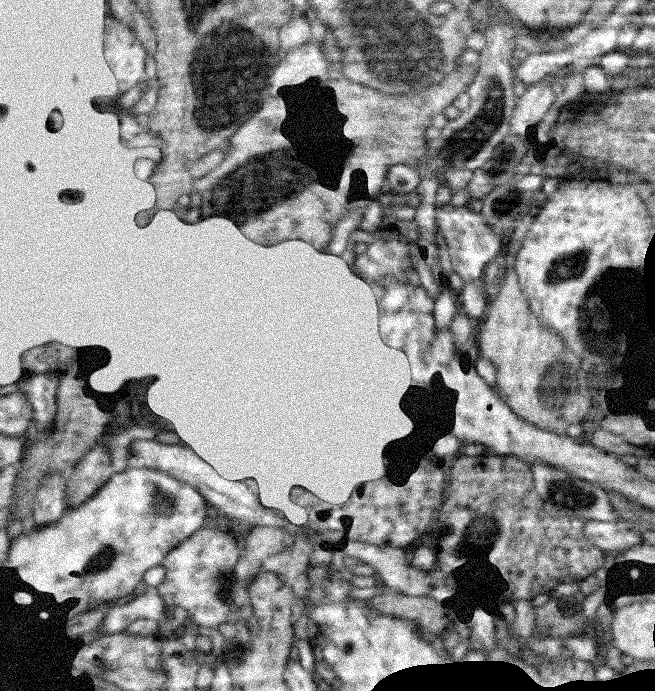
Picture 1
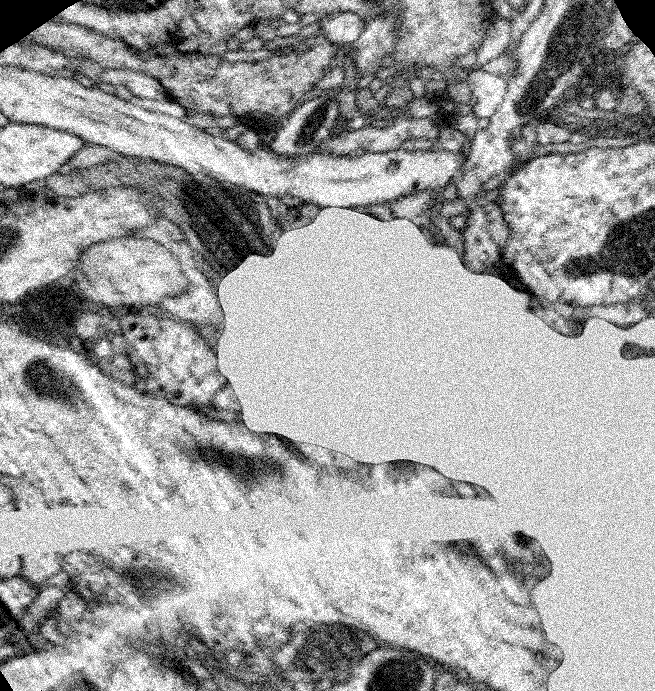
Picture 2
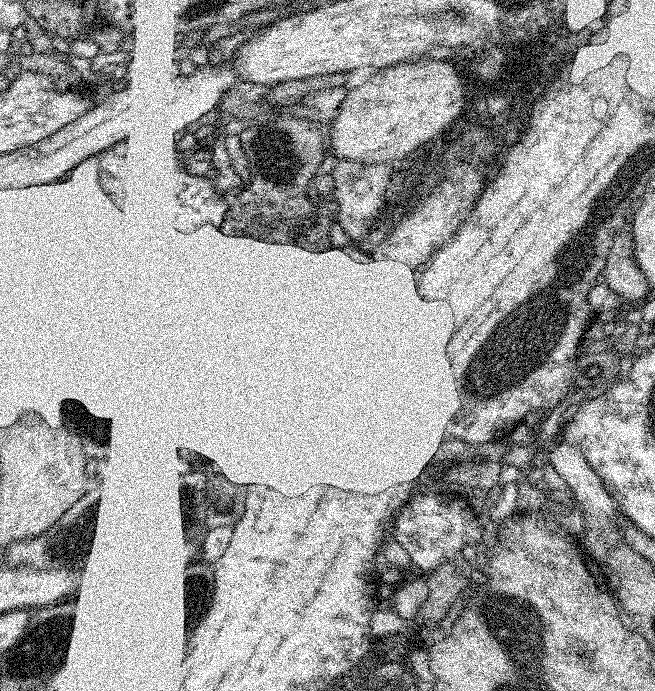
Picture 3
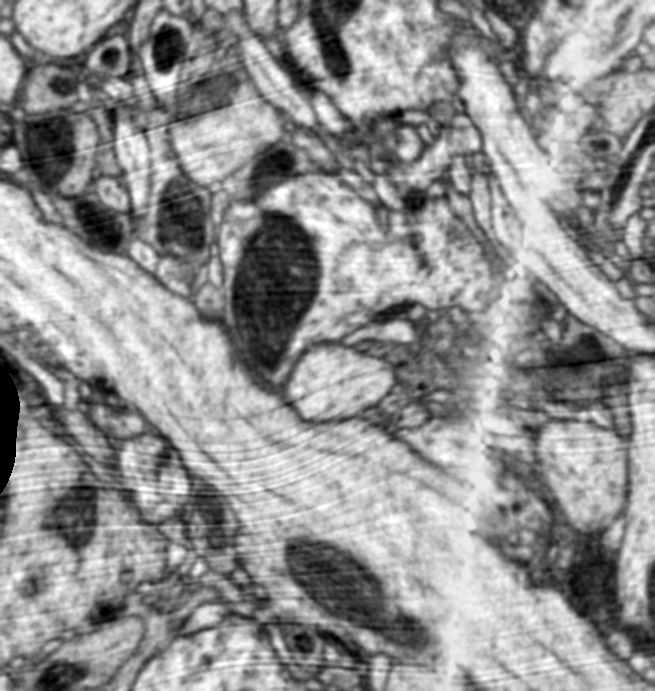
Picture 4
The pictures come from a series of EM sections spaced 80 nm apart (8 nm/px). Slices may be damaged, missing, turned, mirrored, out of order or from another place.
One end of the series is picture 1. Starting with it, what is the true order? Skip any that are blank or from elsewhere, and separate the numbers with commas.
1, 2, 4, 3

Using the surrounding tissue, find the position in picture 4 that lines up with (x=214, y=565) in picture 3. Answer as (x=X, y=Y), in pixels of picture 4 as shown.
(x=128, y=252)

